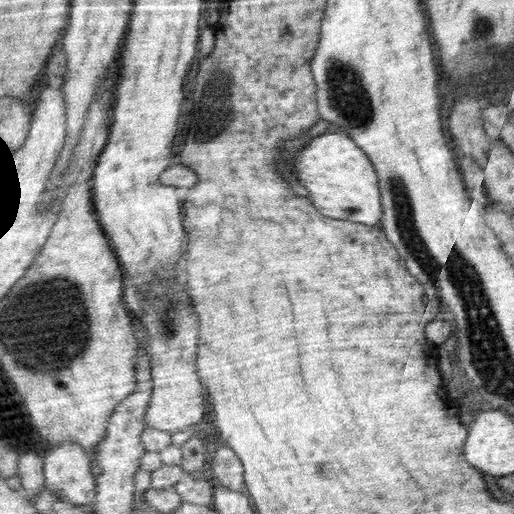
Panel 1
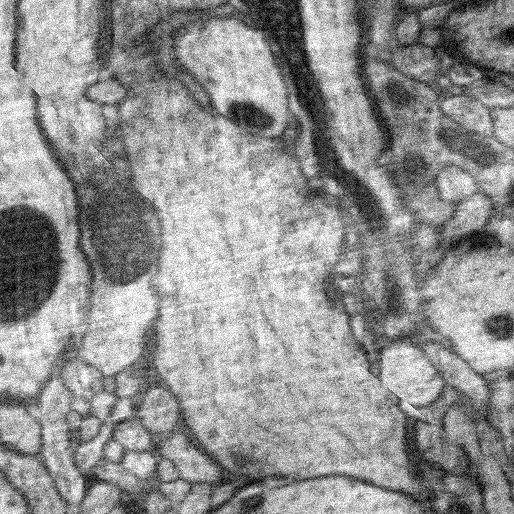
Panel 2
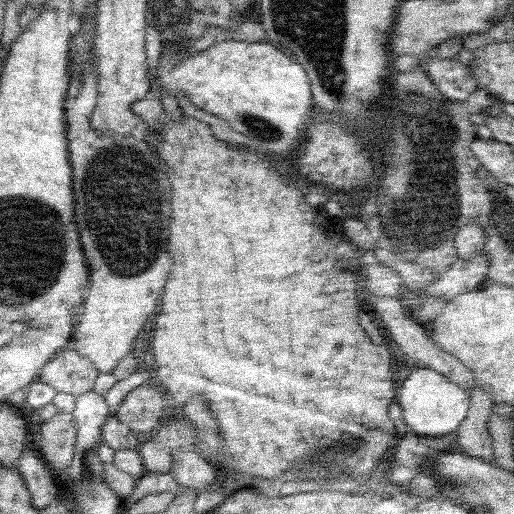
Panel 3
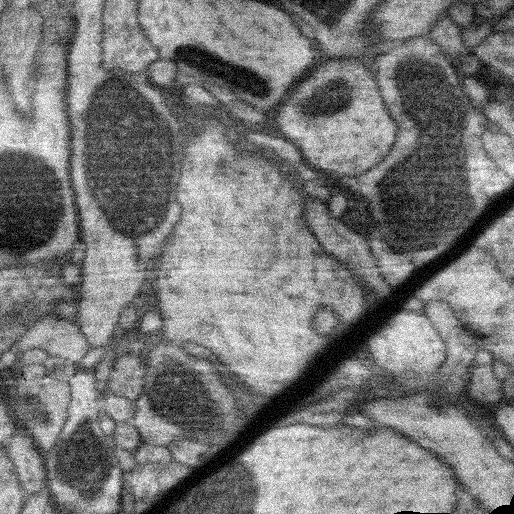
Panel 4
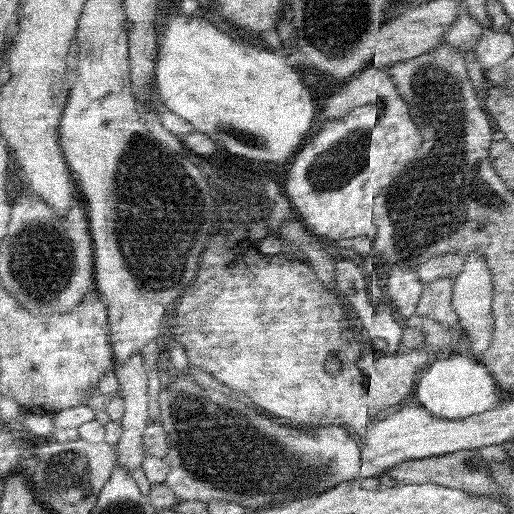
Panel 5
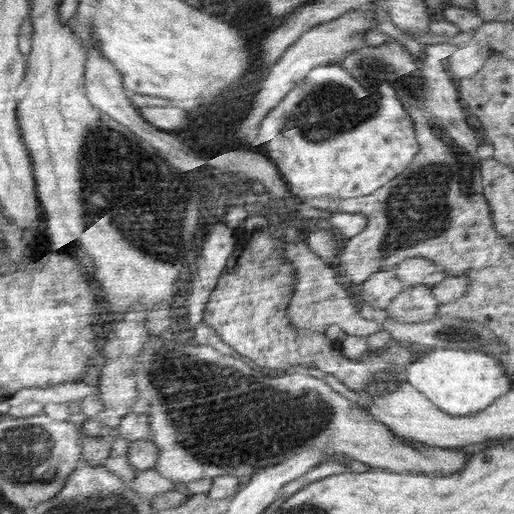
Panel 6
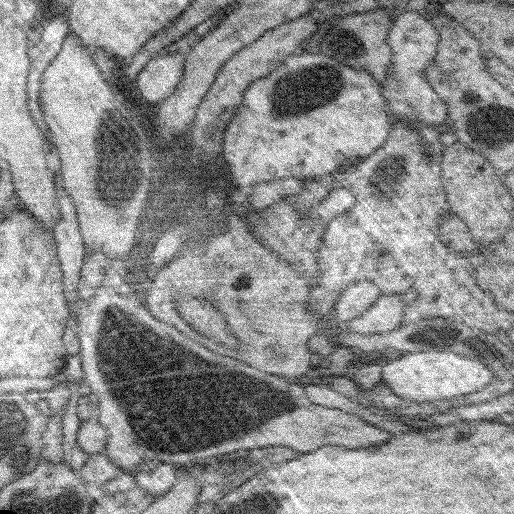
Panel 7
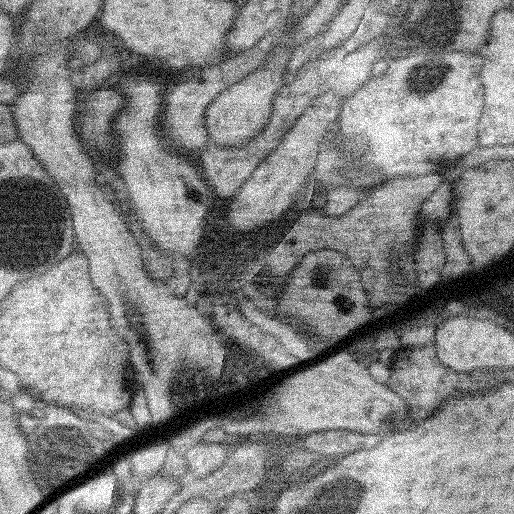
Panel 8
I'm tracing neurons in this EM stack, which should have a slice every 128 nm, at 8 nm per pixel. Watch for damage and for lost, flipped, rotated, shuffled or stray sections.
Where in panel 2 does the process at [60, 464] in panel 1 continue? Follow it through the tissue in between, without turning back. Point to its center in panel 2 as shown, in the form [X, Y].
[19, 431]

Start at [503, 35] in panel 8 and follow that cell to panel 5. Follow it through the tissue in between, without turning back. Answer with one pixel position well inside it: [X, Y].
[493, 49]

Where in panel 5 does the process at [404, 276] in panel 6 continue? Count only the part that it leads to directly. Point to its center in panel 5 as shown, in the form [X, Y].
[447, 266]

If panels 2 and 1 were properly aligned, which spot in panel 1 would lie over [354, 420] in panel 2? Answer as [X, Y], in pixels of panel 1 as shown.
[418, 472]

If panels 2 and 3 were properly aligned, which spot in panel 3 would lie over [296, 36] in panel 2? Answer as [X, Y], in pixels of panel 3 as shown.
[338, 65]

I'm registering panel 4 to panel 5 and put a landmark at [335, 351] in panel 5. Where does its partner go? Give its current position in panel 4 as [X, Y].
[321, 306]

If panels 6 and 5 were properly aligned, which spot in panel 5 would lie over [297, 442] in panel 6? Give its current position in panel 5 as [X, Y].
[315, 491]

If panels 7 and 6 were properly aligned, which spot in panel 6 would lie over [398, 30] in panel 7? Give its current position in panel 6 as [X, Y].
[421, 52]

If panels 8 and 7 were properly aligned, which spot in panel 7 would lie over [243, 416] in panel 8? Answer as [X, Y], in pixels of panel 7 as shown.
[188, 442]

